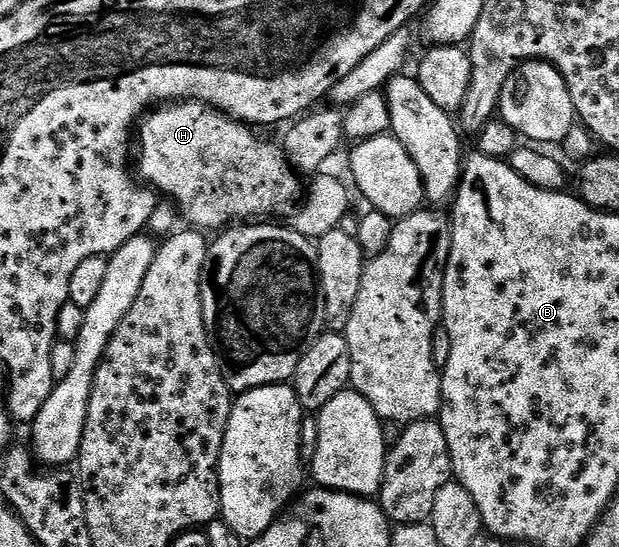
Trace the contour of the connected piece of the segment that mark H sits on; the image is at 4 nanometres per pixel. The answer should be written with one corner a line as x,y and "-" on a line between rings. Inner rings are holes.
195,100
164,104
151,113
138,126
139,177
171,202
179,217
188,221
185,223
189,227
201,232
220,232
245,220
268,220
271,214
287,215
301,201
301,175
292,169
292,163
288,161
283,149
277,143
275,146
268,138
259,138
256,135
259,133
253,127
229,118
215,106
207,106

